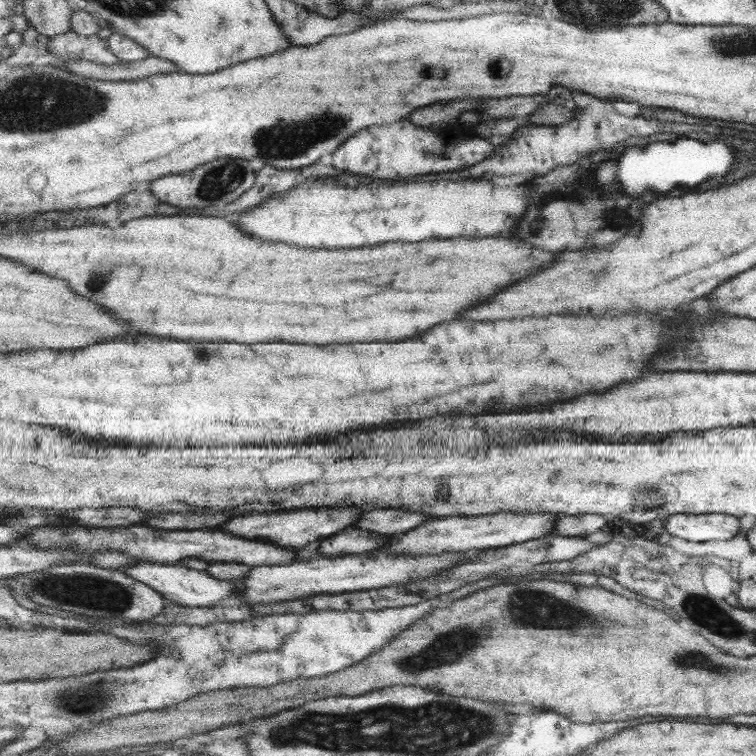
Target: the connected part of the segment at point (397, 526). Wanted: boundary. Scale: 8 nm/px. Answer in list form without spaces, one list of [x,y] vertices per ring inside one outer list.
[[[377,508],[377,510],[373,510],[373,512],[364,512],[353,525],[361,530],[370,530],[377,534],[393,534],[394,536],[398,536],[419,526],[427,519],[433,518],[431,518],[431,516],[427,518],[425,514],[419,514],[419,512],[405,512],[405,510],[391,510],[391,508],[383,508],[383,510],[381,510],[381,508]]]

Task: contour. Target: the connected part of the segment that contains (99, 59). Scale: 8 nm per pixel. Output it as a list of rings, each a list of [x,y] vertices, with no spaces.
[[[69,31],[50,37],[49,45],[60,60],[89,60],[107,66],[122,61],[111,52],[108,39],[97,35],[87,36]]]

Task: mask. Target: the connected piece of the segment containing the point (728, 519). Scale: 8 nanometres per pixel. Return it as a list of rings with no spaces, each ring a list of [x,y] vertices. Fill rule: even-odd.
[[[723,513],[673,514],[665,518],[663,525],[667,536],[689,542],[729,540],[741,532],[738,517]]]

